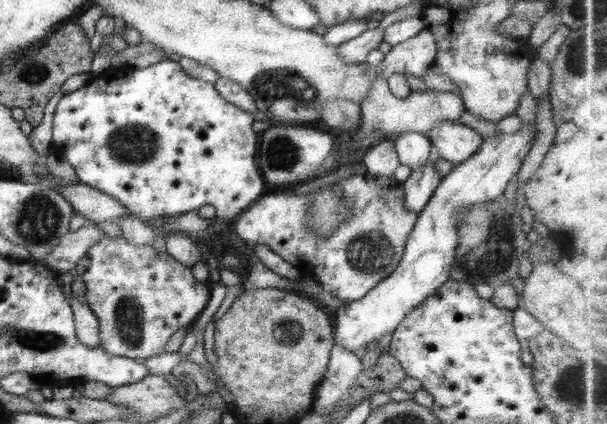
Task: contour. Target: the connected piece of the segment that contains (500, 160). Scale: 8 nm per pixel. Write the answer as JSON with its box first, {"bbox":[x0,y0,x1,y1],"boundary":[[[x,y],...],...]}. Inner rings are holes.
{"bbox":[332,120,536,353],"boundary":[[[521,120],[520,130],[514,134],[506,134],[497,130],[492,138],[484,139],[478,151],[464,163],[455,166],[454,169],[442,178],[442,182],[432,194],[428,204],[419,212],[418,220],[414,224],[414,230],[410,232],[402,260],[399,260],[398,266],[394,268],[386,280],[382,280],[376,288],[366,292],[360,300],[354,300],[342,303],[340,307],[334,310],[332,314],[333,326],[335,331],[334,344],[353,353],[368,345],[376,339],[380,339],[386,334],[392,334],[404,317],[415,309],[418,304],[425,301],[428,296],[434,294],[440,285],[444,284],[450,278],[450,269],[456,258],[458,248],[458,207],[468,207],[488,201],[500,200],[508,186],[508,182],[518,174],[520,166],[530,149],[533,147],[533,141],[536,139],[536,127],[530,127],[528,122]]]}

